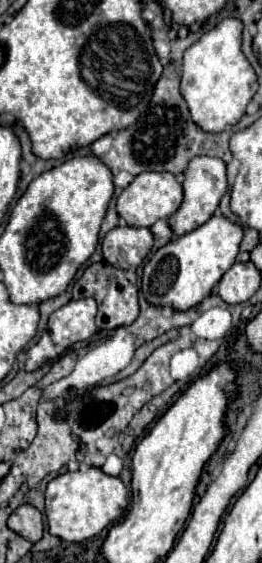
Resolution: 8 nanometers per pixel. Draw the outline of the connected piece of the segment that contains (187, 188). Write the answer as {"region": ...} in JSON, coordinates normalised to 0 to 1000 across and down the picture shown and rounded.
{"region":[[[737,279],[698,307],[698,361],[691,368],[653,382],[645,400],[660,407],[668,417],[706,417],[752,403],[767,403],[782,393],[798,393],[821,378],[821,371],[836,368],[844,350],[866,343],[866,293],[851,282],[836,279]]]}

